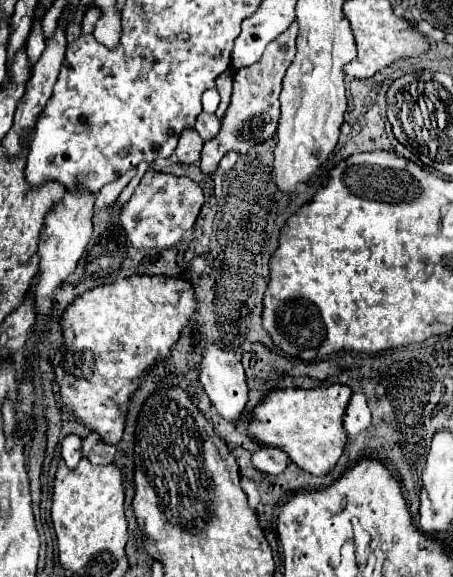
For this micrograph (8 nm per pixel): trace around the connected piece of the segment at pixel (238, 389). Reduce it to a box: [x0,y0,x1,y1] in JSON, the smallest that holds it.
[198,344,248,422]

